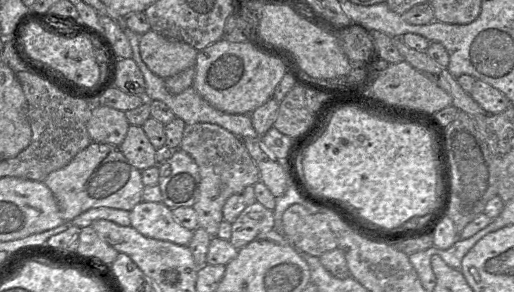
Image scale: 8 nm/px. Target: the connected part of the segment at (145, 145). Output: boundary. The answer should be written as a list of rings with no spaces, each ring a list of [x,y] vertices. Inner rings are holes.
[[[129,125],[126,136],[119,148],[128,162],[139,171],[157,165],[156,150],[142,126]]]

